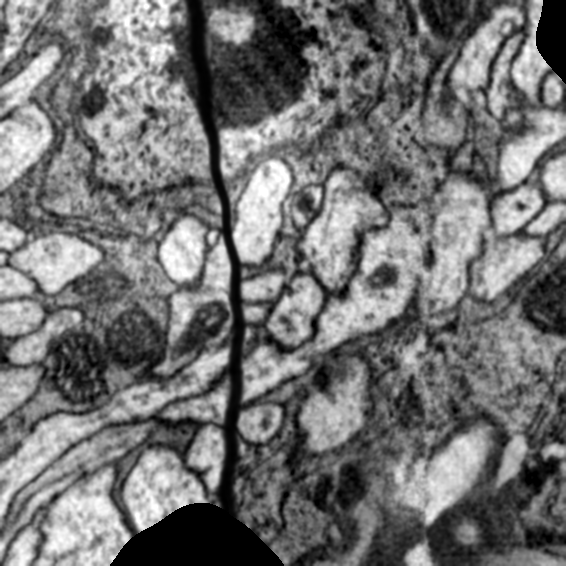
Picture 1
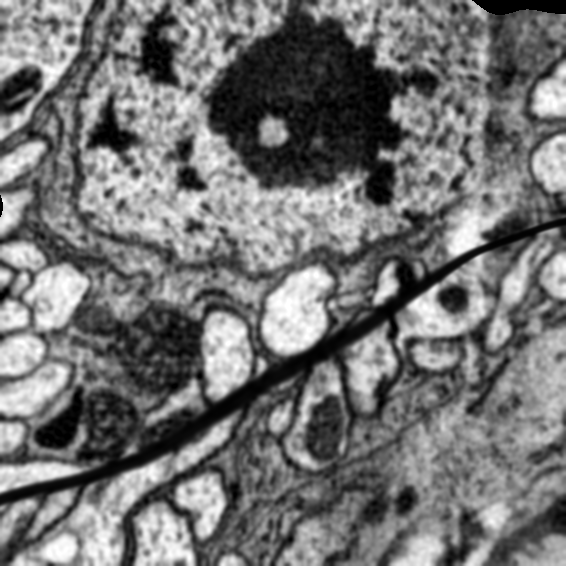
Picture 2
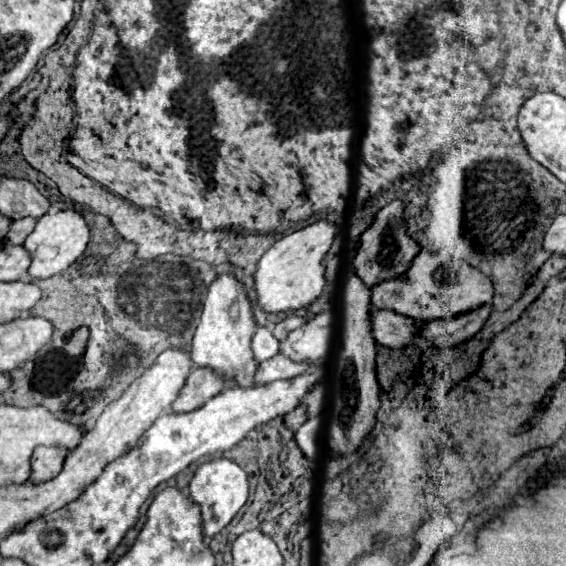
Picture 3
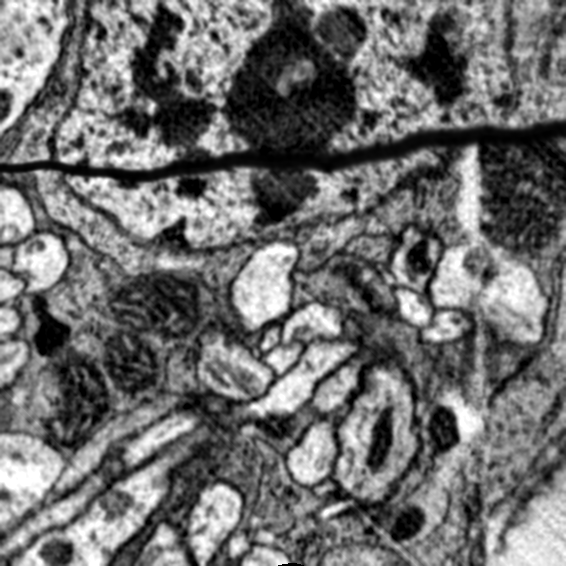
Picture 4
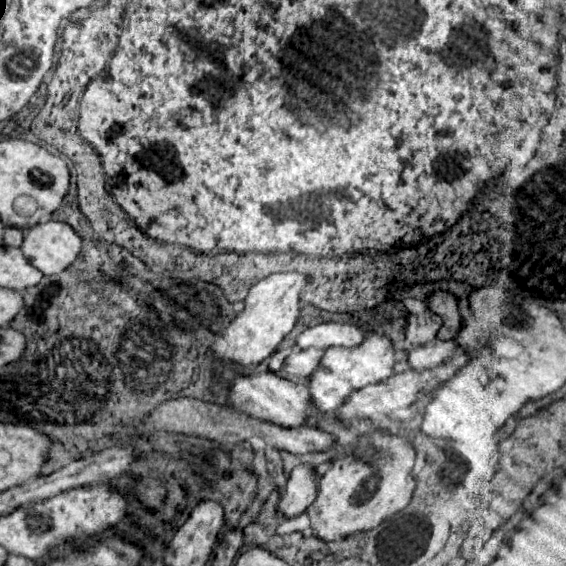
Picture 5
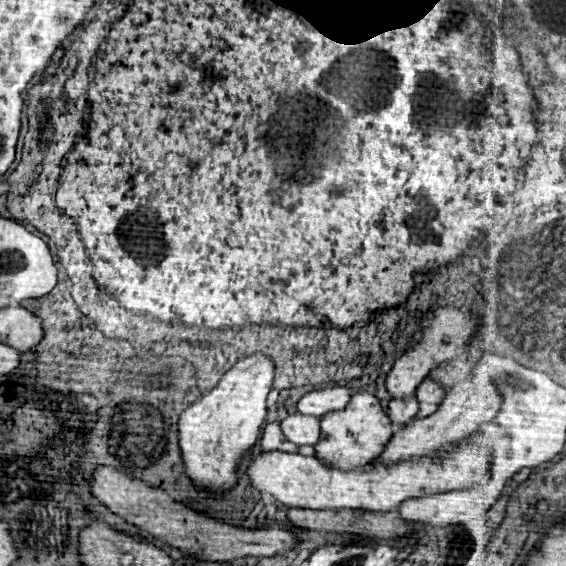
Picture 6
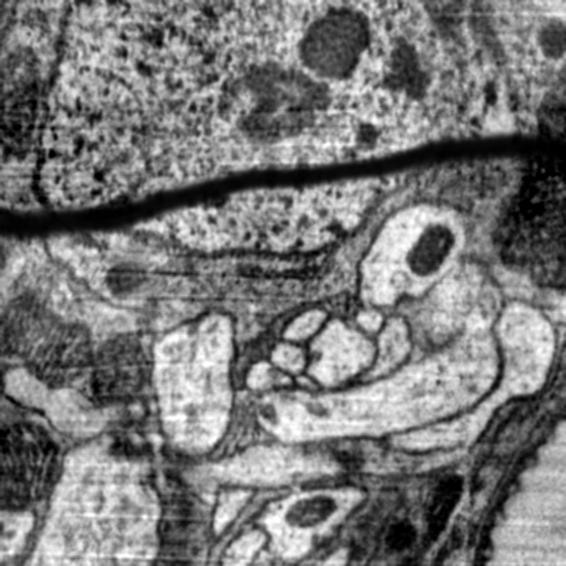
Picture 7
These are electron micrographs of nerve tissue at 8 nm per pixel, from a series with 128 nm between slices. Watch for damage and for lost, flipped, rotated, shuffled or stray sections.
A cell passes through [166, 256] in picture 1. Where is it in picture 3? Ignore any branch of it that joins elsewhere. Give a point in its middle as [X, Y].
[222, 343]

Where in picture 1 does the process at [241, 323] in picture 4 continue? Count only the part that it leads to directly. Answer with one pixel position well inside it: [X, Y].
[259, 216]

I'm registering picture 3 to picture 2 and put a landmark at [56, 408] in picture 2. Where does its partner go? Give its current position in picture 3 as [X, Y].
[60, 351]

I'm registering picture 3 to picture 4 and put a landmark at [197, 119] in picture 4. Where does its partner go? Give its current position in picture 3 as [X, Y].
[217, 76]

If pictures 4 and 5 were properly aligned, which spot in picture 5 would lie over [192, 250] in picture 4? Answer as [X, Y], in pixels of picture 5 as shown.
[216, 252]

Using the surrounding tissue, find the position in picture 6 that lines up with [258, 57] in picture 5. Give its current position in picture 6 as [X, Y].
[233, 127]

